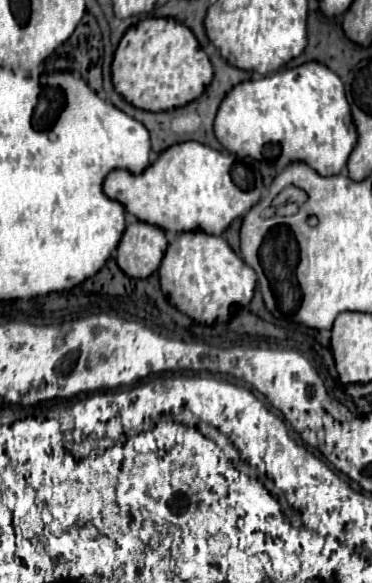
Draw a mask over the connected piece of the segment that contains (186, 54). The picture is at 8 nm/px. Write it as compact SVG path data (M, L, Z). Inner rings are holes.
M147 17L147 19L141 19L137 25L129 27L115 51L111 71L113 71L113 85L125 97L125 101L145 111L165 111L171 107L183 107L189 101L197 99L213 79L211 61L199 47L199 41L195 39L195 35L185 25L165 17L163 19Z

